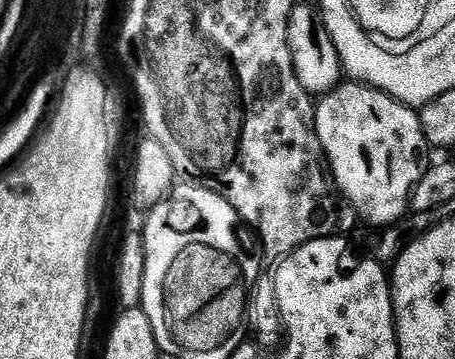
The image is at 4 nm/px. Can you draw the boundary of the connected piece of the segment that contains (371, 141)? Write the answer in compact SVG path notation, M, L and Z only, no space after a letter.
M349 80L316 103L315 121L333 169L333 181L344 201L346 198L361 213L362 220L384 228L406 217L413 187L423 173L421 149L427 146L420 113L384 90Z

